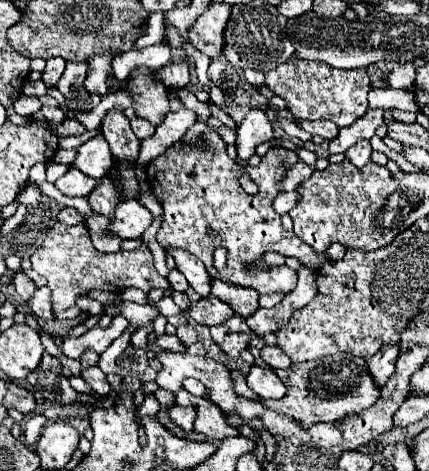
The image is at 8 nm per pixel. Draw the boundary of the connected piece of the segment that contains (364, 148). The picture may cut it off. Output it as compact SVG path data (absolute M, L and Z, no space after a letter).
M359 140L353 148L349 148L345 152L345 156L351 164L355 164L357 168L363 168L367 162L371 162L371 144L369 144L369 140Z

